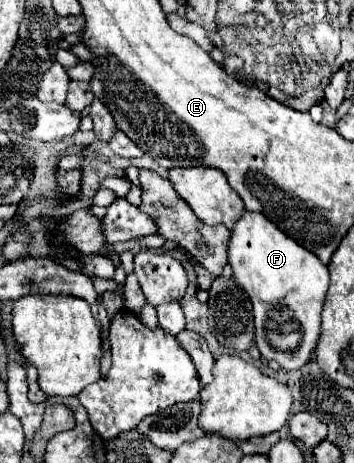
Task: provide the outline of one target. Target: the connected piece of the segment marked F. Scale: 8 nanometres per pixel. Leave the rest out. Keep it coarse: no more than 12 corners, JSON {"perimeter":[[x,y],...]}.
{"perimeter":[[259,212],[229,240],[255,346],[283,370],[321,336],[327,266]]}

